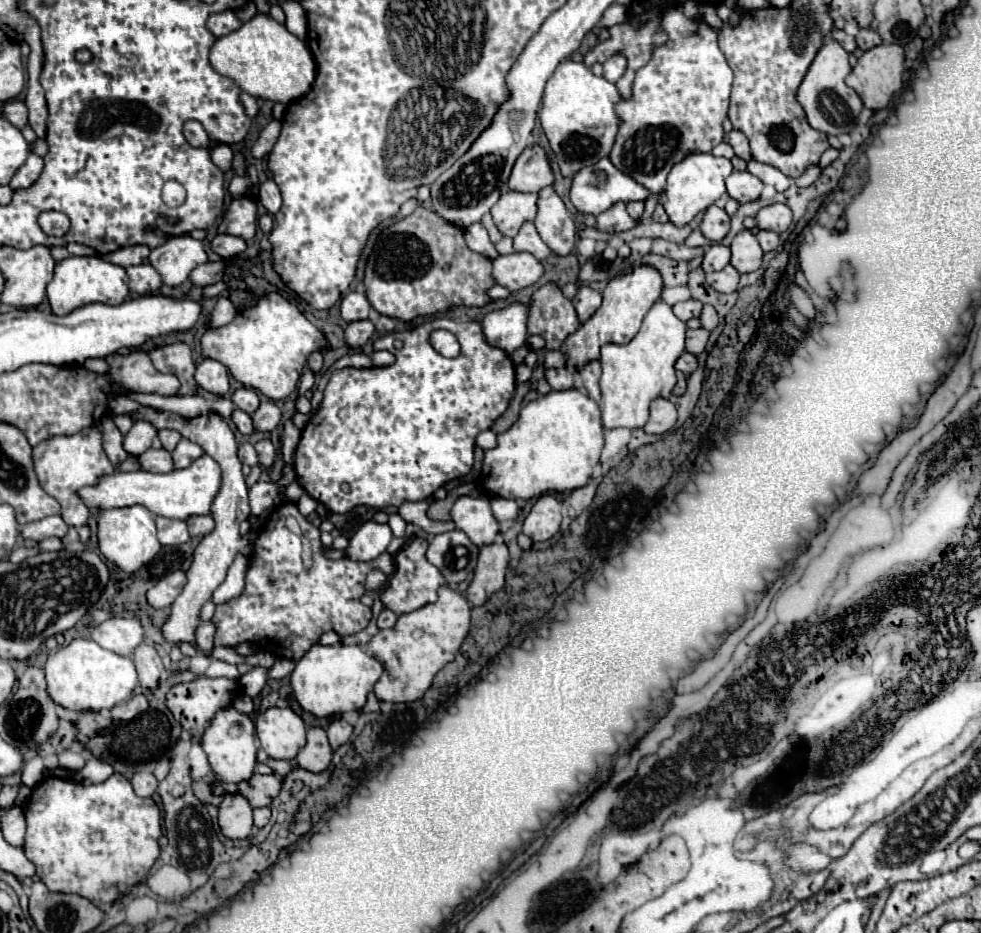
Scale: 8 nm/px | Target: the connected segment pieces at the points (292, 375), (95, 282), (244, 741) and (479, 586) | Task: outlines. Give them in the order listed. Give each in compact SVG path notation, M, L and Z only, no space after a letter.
M267 293L263 297L255 297L253 305L241 307L229 325L219 327L219 329L209 329L201 337L203 357L221 361L229 369L229 373L235 381L243 383L245 387L257 389L259 393L263 393L265 397L269 397L273 401L285 399L287 395L291 395L297 389L297 379L303 373L309 353L319 351L323 347L325 347L325 335L311 321L305 319L305 315L297 309L297 305L289 303L279 293Z
M73 255L55 265L53 279L47 285L47 297L55 315L67 315L73 309L83 307L87 303L107 303L107 305L123 303L129 293L127 283L129 277L123 267L113 265L97 255L83 255L83 257Z
M233 705L223 707L223 711L217 711L217 715L211 719L211 723L203 733L201 745L209 757L215 777L219 777L223 783L241 783L253 775L255 763L257 763L255 761L255 753L257 753L255 725L249 715L239 713Z
M493 543L479 551L473 581L465 591L465 597L471 607L481 607L493 593L497 593L505 585L507 561L509 551L503 543Z

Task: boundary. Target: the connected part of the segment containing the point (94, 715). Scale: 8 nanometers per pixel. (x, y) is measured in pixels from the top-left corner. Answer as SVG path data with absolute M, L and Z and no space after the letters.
M83 711L83 713L79 713L79 717L75 721L77 731L81 735L85 735L85 737L93 737L97 731L101 731L101 729L105 729L109 725L111 725L111 719L103 717L97 711Z

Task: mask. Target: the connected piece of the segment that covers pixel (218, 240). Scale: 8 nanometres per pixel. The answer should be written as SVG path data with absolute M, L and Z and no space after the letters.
M217 235L211 243L213 251L219 253L223 259L231 259L237 257L239 253L245 251L245 241L235 237L235 235Z

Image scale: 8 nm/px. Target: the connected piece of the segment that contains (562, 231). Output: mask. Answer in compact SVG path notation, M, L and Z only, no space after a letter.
M557 193L549 197L539 197L535 227L541 239L557 253L569 255L575 247L575 223L565 209L565 203Z

